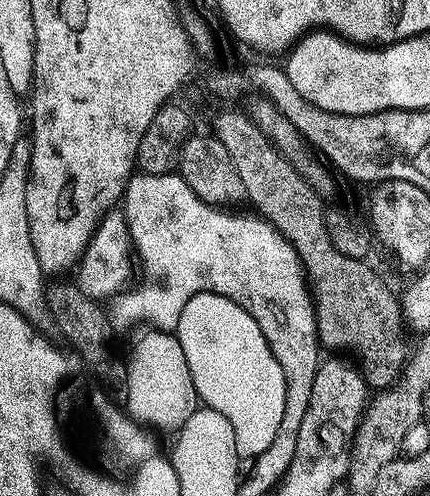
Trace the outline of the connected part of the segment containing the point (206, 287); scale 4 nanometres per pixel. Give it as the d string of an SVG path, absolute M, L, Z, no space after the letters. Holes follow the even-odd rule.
M144 174L131 177L126 185L124 195L124 213L130 225L130 239L139 251L150 250L144 262L146 274L150 279L143 286L135 285L127 289L121 296L113 299L109 307L111 328L115 335L120 336L129 326L138 326L143 322L151 330L174 332L180 324L180 314L188 300L197 293L223 294L240 308L244 308L256 324L260 326L261 335L267 340L271 357L281 370L284 391L284 414L277 427L276 439L272 447L274 454L275 475L281 476L290 467L290 458L296 448L296 436L300 432L300 420L304 420L304 412L308 408L308 400L312 400L312 380L316 374L298 374L298 366L306 363L306 342L319 342L318 329L314 319L314 299L310 296L310 288L306 284L306 275L302 272L302 262L296 256L292 244L280 236L280 232L271 222L261 216L249 218L246 214L230 214L222 222L222 230L206 230L206 226L214 226L218 222L215 207L201 202L188 188L182 175ZM294 364L294 382L290 382L290 374L286 374L286 366Z

